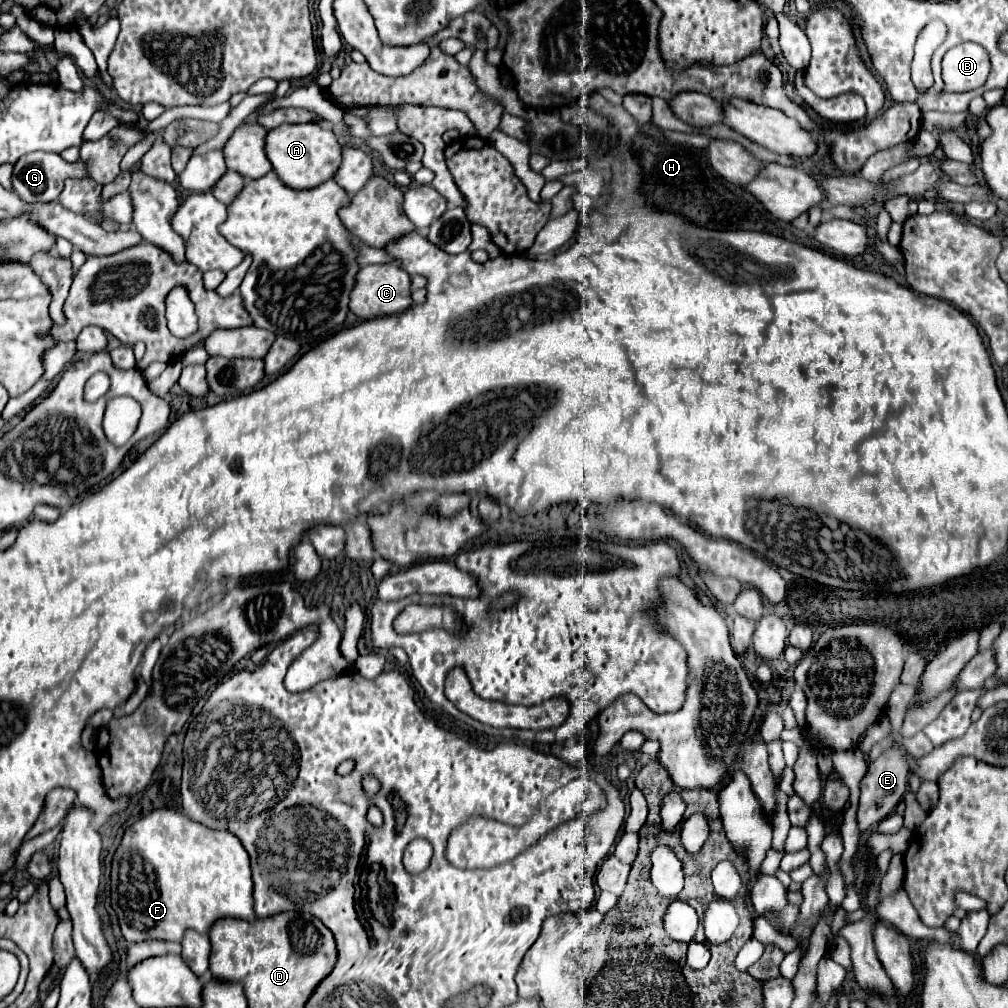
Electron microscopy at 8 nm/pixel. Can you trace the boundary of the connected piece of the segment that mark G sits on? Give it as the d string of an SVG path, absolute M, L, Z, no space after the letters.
M34 152L22 156L14 164L14 192L28 204L34 202L54 202L62 192L62 186L68 178L90 178L85 163L78 159L76 162L66 162L60 154L52 152Z

